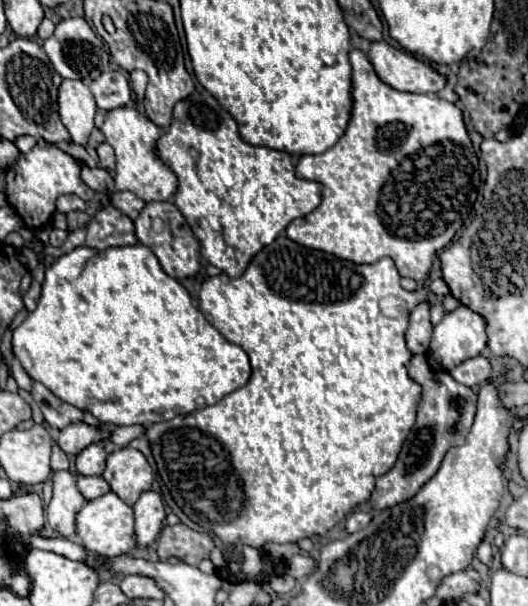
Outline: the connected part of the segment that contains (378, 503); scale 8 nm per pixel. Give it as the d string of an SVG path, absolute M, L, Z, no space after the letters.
M414 355L408 365L408 373L414 381L422 385L418 419L404 441L396 465L386 475L376 479L376 489L370 497L370 503L376 509L392 507L416 495L416 491L438 471L448 447L464 443L464 437L472 427L474 413L476 413L476 393L470 387L456 383L456 379L452 379L448 371L432 369L426 355Z

